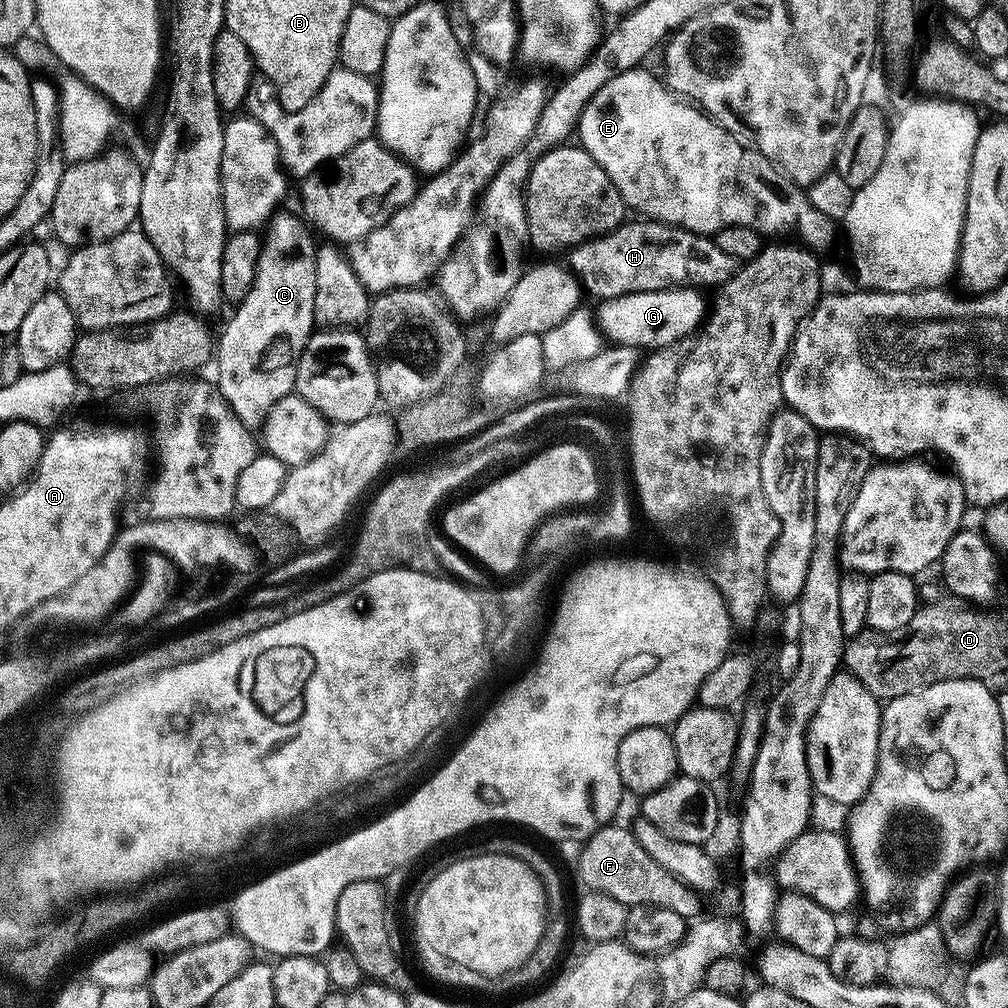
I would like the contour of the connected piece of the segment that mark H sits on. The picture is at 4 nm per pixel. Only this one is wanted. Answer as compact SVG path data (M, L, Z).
M636 218L636 221L625 222L613 232L593 240L582 242L567 253L567 267L576 275L585 289L588 288L597 296L597 301L613 300L626 294L653 292L667 288L694 288L697 290L715 289L736 275L738 262L731 254L726 254L716 245L710 236L699 236L685 228L675 228L672 224L662 224L647 218Z

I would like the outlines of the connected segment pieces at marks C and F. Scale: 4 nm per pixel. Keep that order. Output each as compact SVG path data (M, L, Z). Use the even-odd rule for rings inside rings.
M277 211L263 229L254 286L250 286L250 294L246 294L244 301L235 305L233 312L236 313L229 318L224 333L221 336L219 333L214 344L214 365L216 364L214 387L230 406L238 422L245 424L249 430L259 429L263 425L266 414L270 406L274 406L274 402L293 395L296 386L296 362L306 342L312 336L316 324L314 318L316 248L308 237L309 229L305 221L299 215L291 216L284 211Z
M602 827L583 841L581 848L584 849L580 852L580 880L585 884L583 887L610 894L610 898L618 898L618 902L626 906L662 906L686 918L699 917L701 893L683 884L674 874L670 874L670 870L658 866L658 862L654 862L654 858L650 858L650 854L638 844L631 827L616 827Z

